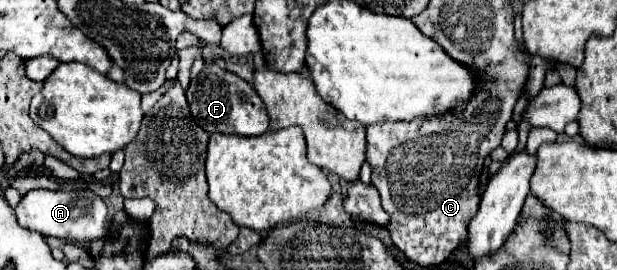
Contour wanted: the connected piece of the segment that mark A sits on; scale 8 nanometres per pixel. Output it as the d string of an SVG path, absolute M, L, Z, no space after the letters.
M30 190L16 206L16 218L24 228L40 232L42 236L54 236L76 244L90 244L94 240L108 240L110 236L114 236L106 204L90 190Z

